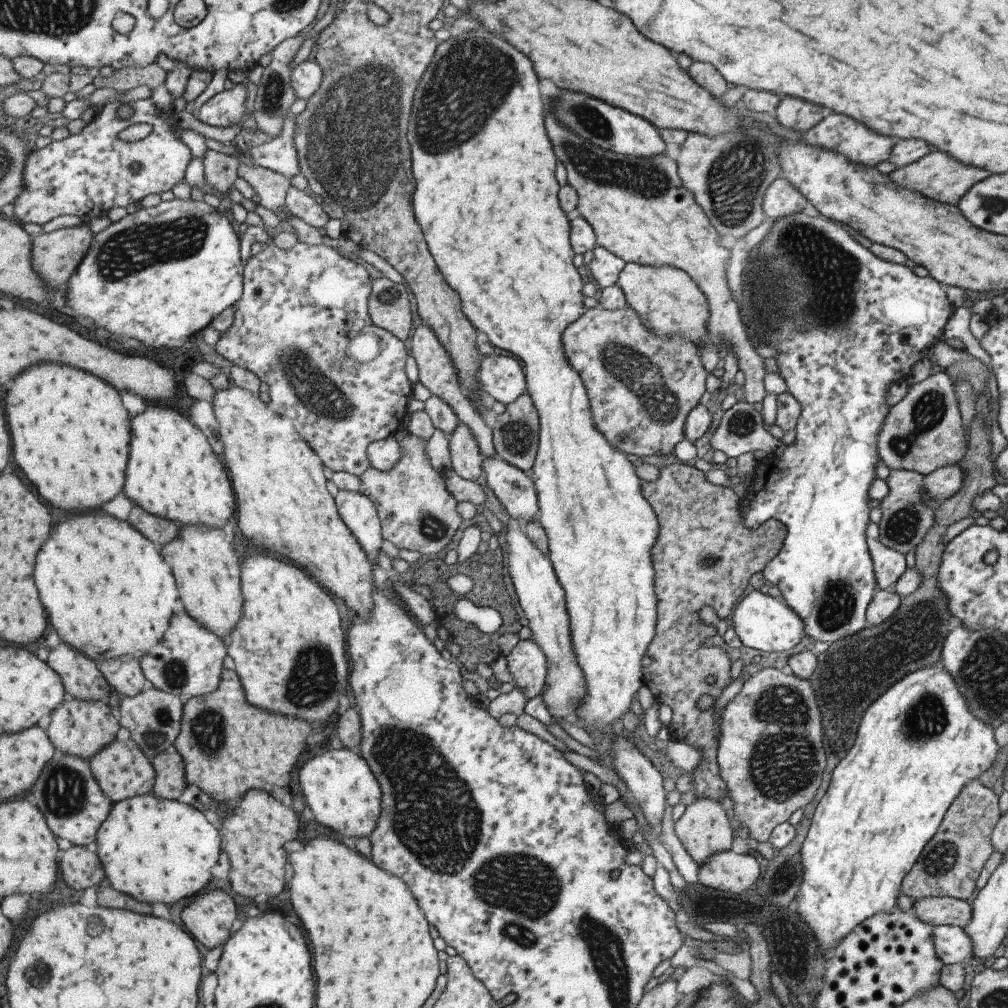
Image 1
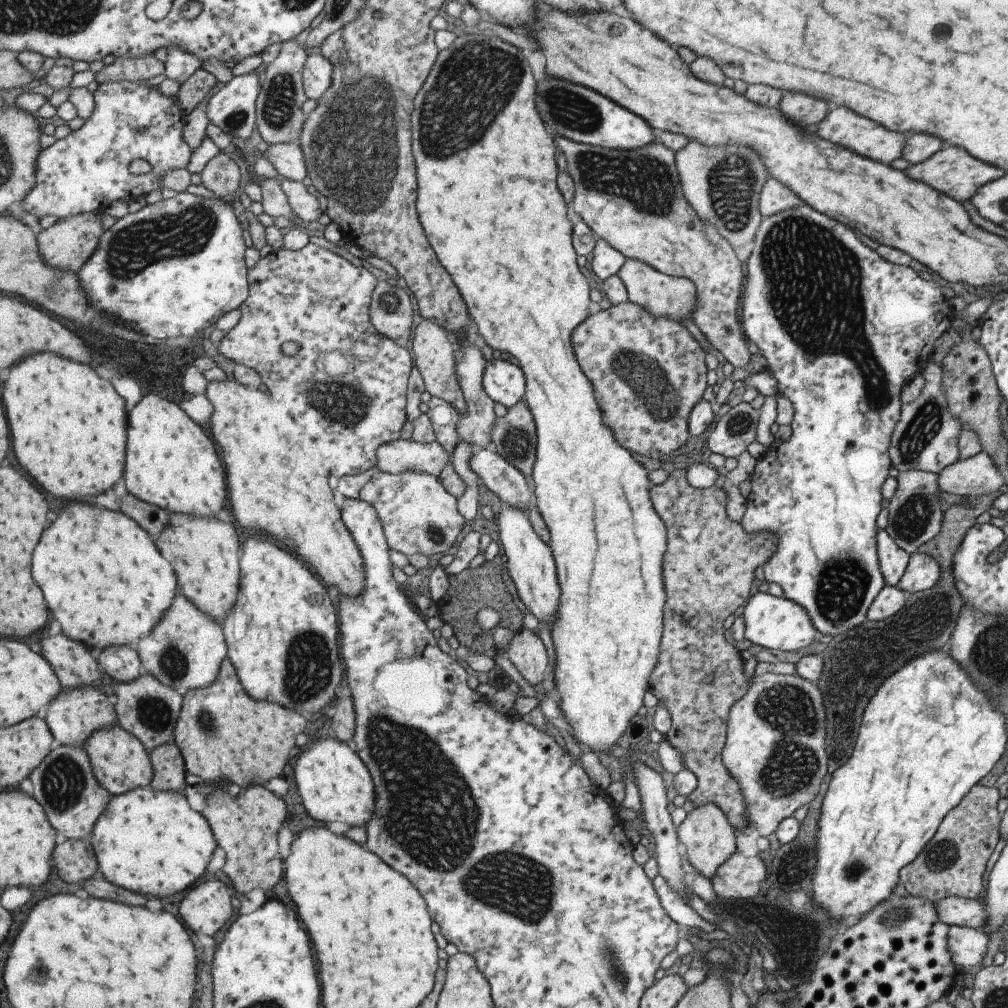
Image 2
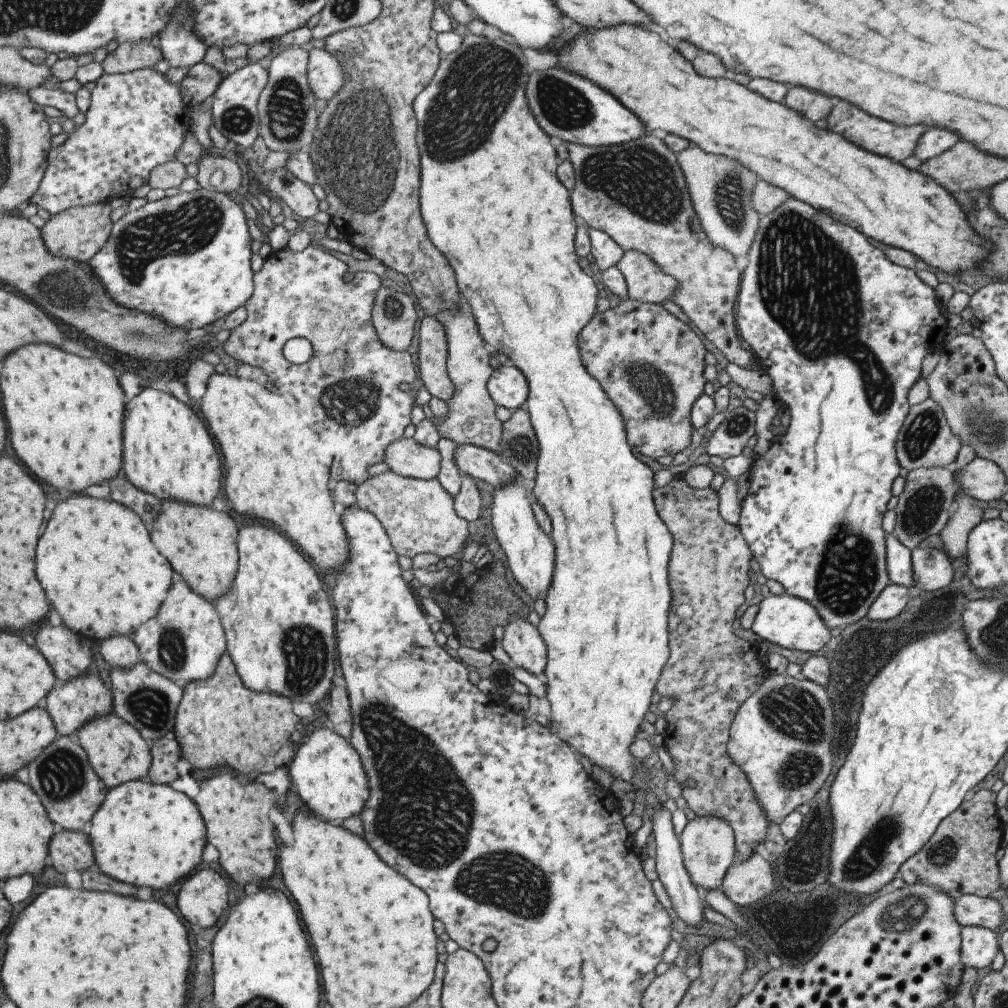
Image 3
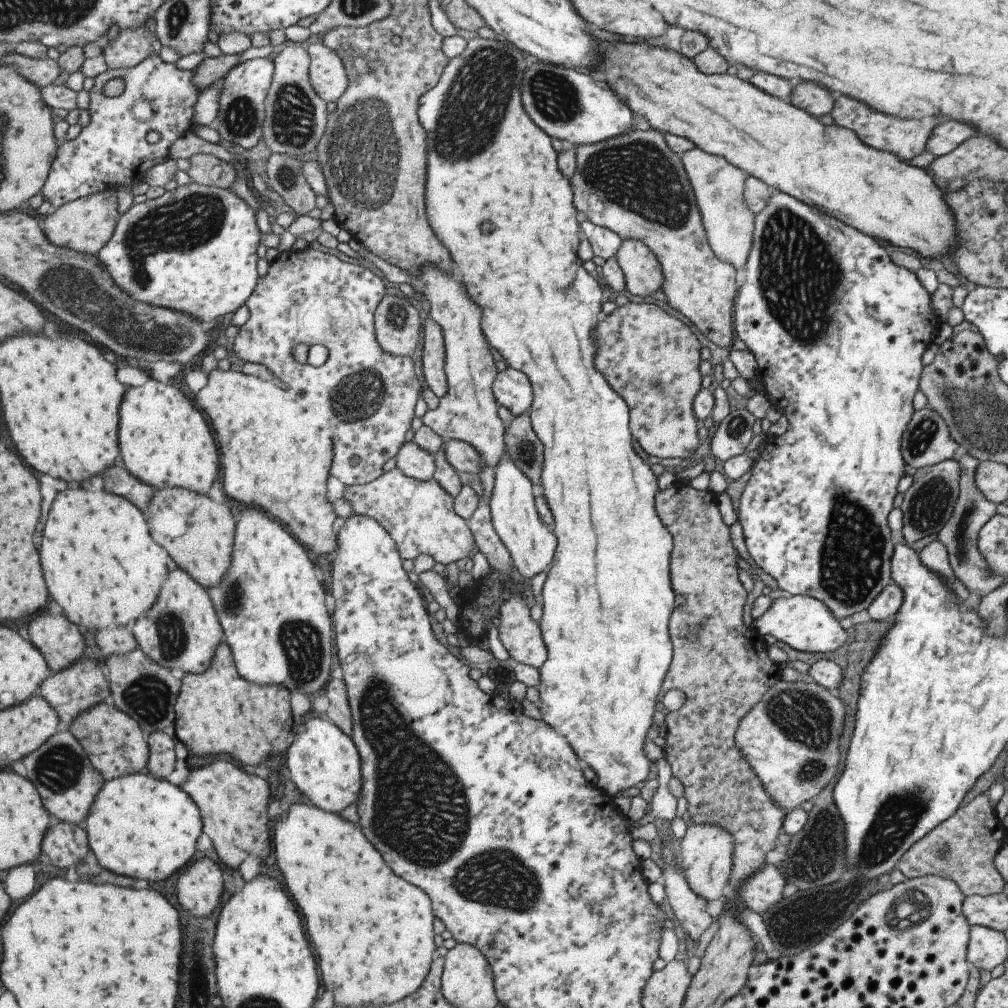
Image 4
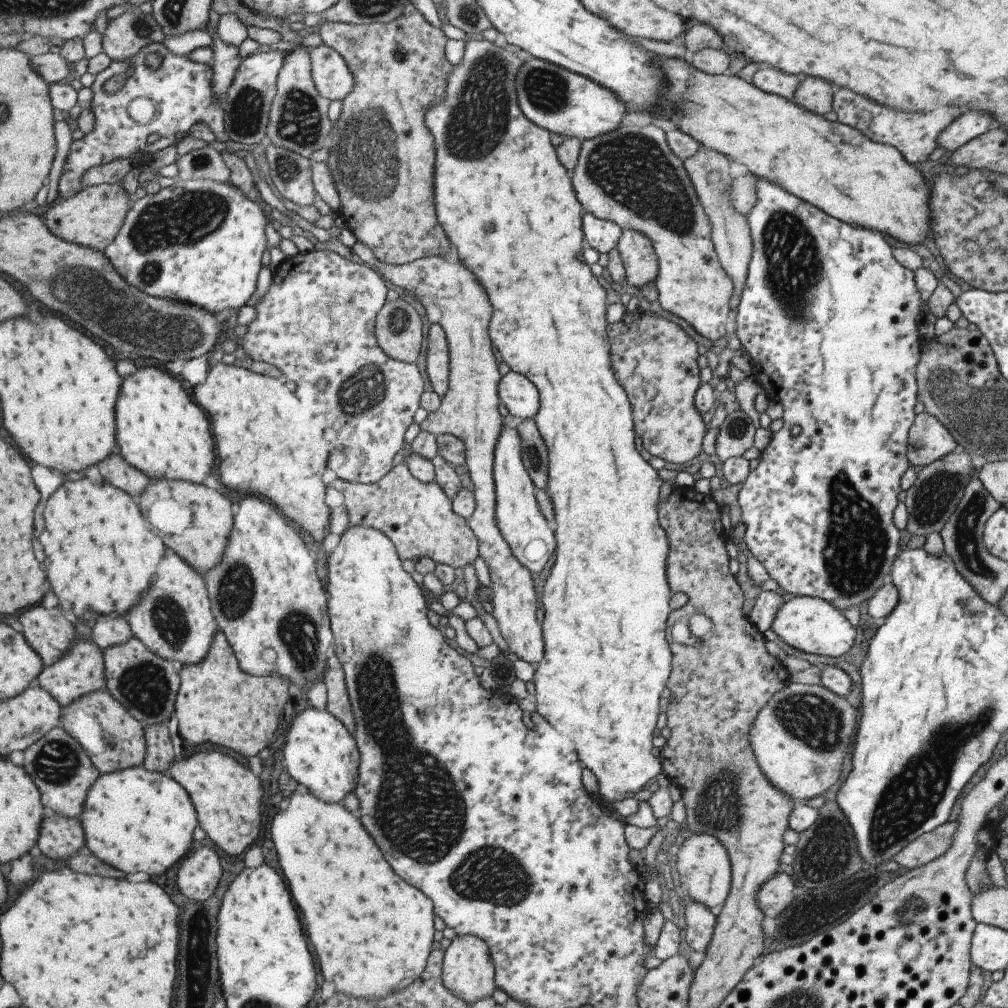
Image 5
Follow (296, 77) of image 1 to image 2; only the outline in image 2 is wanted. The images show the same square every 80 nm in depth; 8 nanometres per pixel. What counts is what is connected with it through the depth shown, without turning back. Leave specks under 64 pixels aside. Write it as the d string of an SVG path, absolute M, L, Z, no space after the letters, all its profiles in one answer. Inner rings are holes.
M324 51L318 55L309 55L302 70L304 91L308 98L319 100L331 82L332 68Z

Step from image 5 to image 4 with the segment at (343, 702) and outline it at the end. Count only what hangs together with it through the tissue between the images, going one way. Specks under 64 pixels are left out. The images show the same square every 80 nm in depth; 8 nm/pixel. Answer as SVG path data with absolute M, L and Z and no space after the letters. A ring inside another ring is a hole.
M337 678L331 680L331 684L327 684L325 691L328 703L325 718L349 737L353 730L353 717L350 715L350 706L347 706L348 696L345 696L345 687Z

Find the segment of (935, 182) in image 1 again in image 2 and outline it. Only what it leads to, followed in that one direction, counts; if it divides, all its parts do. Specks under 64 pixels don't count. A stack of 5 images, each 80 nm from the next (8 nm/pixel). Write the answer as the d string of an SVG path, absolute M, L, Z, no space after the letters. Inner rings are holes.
M943 148L943 150L929 155L923 162L910 165L905 170L905 175L911 180L931 186L931 189L935 189L951 200L956 200L959 204L964 200L968 200L974 194L976 188L995 180L1001 174L1005 174L1005 172L997 170L997 168L993 168L993 166L989 166L984 162L979 162L979 160L973 160L971 156L967 156L959 148Z

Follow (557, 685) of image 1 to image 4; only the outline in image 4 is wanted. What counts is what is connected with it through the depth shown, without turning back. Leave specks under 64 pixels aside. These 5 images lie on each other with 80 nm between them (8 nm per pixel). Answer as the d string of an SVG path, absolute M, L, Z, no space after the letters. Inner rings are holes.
M505 451L494 467L494 483L488 507L497 538L507 549L512 566L526 579L543 572L551 564L555 550L553 534L543 526L538 517L531 485L530 480L511 462Z

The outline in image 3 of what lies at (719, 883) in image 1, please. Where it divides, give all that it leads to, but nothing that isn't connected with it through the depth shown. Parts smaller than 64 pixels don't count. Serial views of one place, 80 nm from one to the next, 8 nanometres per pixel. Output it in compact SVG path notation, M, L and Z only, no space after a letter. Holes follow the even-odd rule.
M751 853L746 859L736 859L727 867L720 886L733 904L747 906L776 890L772 865L760 855Z

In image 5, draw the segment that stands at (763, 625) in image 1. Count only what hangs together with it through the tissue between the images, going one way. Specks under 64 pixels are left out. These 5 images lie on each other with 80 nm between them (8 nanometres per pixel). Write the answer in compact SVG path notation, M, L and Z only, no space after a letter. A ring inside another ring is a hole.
M795 595L790 600L783 601L775 612L770 629L776 634L776 638L781 638L785 644L809 654L841 656L857 642L855 629L841 612L823 599L807 595Z

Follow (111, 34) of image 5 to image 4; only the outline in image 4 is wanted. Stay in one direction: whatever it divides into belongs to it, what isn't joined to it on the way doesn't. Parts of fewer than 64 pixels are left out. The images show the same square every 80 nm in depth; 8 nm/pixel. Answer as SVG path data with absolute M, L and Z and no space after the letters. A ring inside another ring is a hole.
M143 24L137 30L120 30L118 35L102 51L107 64L111 69L132 69L141 64L147 58L158 55L164 44L160 38L149 30L149 26Z

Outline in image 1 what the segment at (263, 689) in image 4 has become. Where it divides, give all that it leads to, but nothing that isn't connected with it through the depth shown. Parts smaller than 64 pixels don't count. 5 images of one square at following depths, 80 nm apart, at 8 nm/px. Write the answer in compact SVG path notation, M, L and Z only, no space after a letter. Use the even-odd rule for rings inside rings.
M223 670L222 684L208 696L193 696L185 704L182 732L175 740L174 750L183 756L186 766L187 781L196 784L200 791L209 797L226 802L232 808L239 796L247 794L251 788L259 788L265 792L273 792L277 786L289 787L293 770L299 758L305 754L305 741L314 734L316 727L307 720L293 716L277 716L265 710L259 710L247 702L246 689L242 678L235 670Z

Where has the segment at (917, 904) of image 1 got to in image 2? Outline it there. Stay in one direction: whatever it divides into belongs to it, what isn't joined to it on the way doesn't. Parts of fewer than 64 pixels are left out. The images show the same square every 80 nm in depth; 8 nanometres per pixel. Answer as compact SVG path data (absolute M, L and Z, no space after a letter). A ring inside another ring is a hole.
M945 897L932 901L937 918L945 925L979 929L984 919L982 903L963 897Z

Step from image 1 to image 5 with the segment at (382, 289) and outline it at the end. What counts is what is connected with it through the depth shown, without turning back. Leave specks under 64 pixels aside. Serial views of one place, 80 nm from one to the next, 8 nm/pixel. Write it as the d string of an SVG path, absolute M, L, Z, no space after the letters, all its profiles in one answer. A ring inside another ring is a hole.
M400 297L387 300L374 319L379 348L392 359L414 363L421 352L423 324L421 318Z

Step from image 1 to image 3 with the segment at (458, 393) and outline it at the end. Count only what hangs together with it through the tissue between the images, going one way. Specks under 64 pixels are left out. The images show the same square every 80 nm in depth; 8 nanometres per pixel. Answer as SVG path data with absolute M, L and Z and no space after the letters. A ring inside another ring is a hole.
M425 315L417 328L417 368L431 397L448 401L454 386L446 371L447 343L443 325L433 315Z

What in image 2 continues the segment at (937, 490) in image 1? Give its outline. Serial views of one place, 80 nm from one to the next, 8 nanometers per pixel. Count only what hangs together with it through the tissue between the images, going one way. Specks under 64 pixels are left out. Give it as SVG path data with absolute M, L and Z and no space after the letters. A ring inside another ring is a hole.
M980 449L972 457L943 467L936 473L936 485L940 492L953 496L976 497L996 492L1004 484L1003 477L995 471L990 456Z

